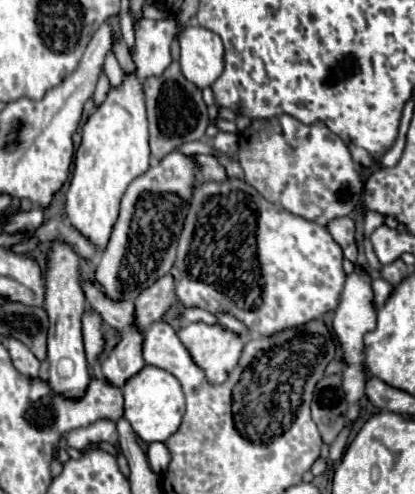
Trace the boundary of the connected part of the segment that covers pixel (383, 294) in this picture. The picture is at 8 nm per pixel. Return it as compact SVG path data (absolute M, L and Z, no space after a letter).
M373 280L373 292L375 292L375 304L377 304L377 310L385 306L385 302L389 300L389 296L393 294L395 290L395 284L387 282L387 280Z

